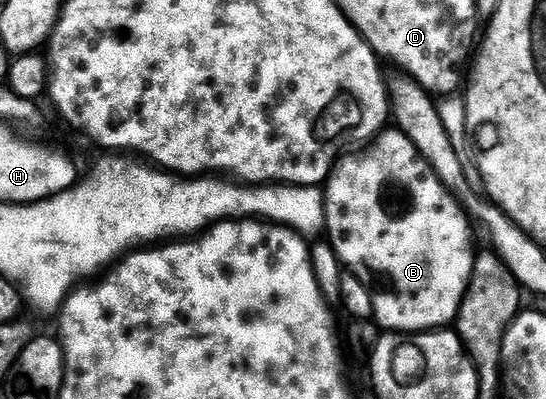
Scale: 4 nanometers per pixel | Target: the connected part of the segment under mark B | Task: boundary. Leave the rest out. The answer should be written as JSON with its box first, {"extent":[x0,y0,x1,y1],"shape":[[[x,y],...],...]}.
{"extent":[325,129,477,333],"shape":[[[398,129],[384,130],[375,136],[370,145],[364,146],[354,153],[344,154],[336,162],[331,173],[331,178],[325,184],[325,202],[327,205],[326,238],[329,240],[333,250],[337,253],[337,257],[344,268],[350,274],[359,278],[365,286],[371,288],[371,296],[373,297],[373,305],[375,306],[373,318],[379,324],[380,328],[386,329],[391,333],[422,333],[446,328],[458,320],[459,306],[463,300],[463,295],[467,292],[467,286],[471,280],[477,254],[477,247],[471,244],[471,227],[473,228],[473,223],[467,212],[464,211],[459,199],[439,179],[434,168],[427,163],[425,157],[420,153],[417,145],[403,131]]]}

